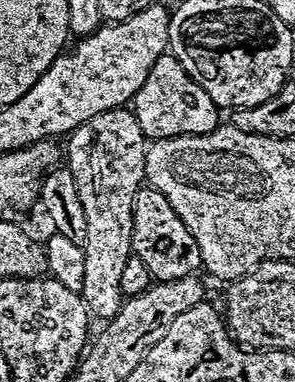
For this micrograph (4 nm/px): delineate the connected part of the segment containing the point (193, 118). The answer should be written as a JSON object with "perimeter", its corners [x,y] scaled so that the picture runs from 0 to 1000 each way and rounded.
{"perimeter":[[[559,141],[508,173],[508,194],[495,194],[495,215],[481,215],[481,236],[468,236],[454,264],[454,291],[468,309],[468,330],[481,330],[492,359],[505,369],[593,356],[654,356],[722,346],[749,322],[749,285],[732,270],[617,183],[617,162],[576,141]]]}

